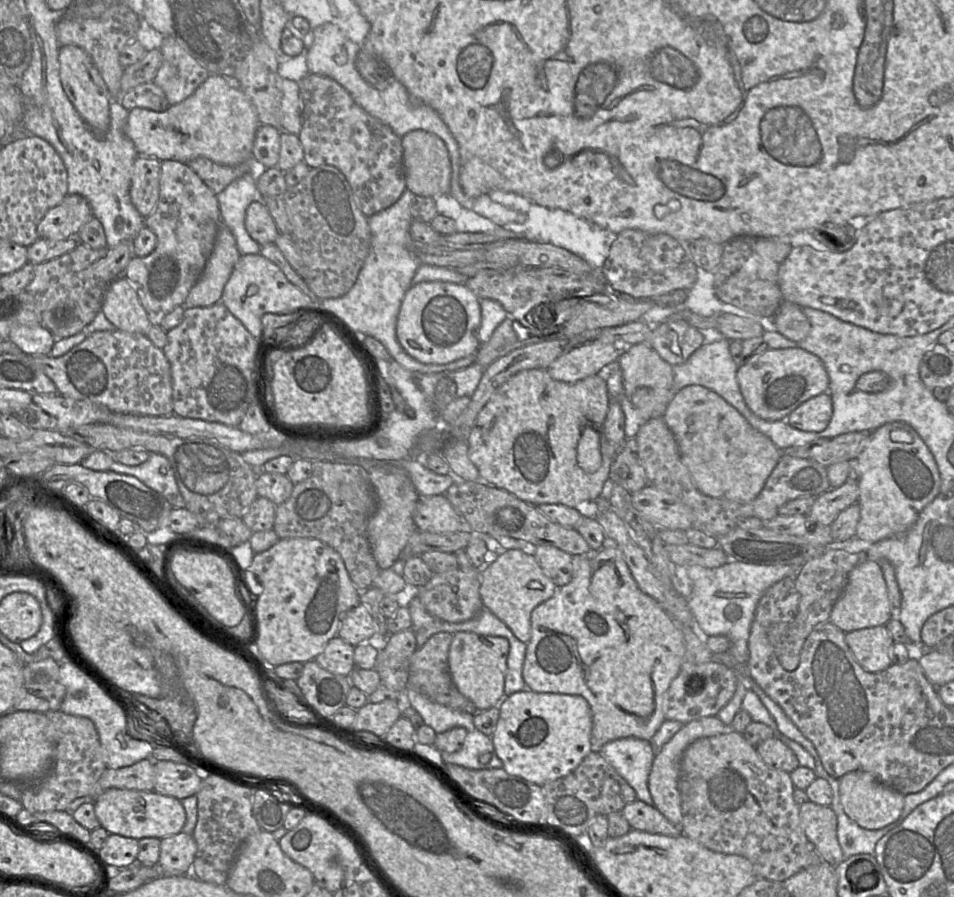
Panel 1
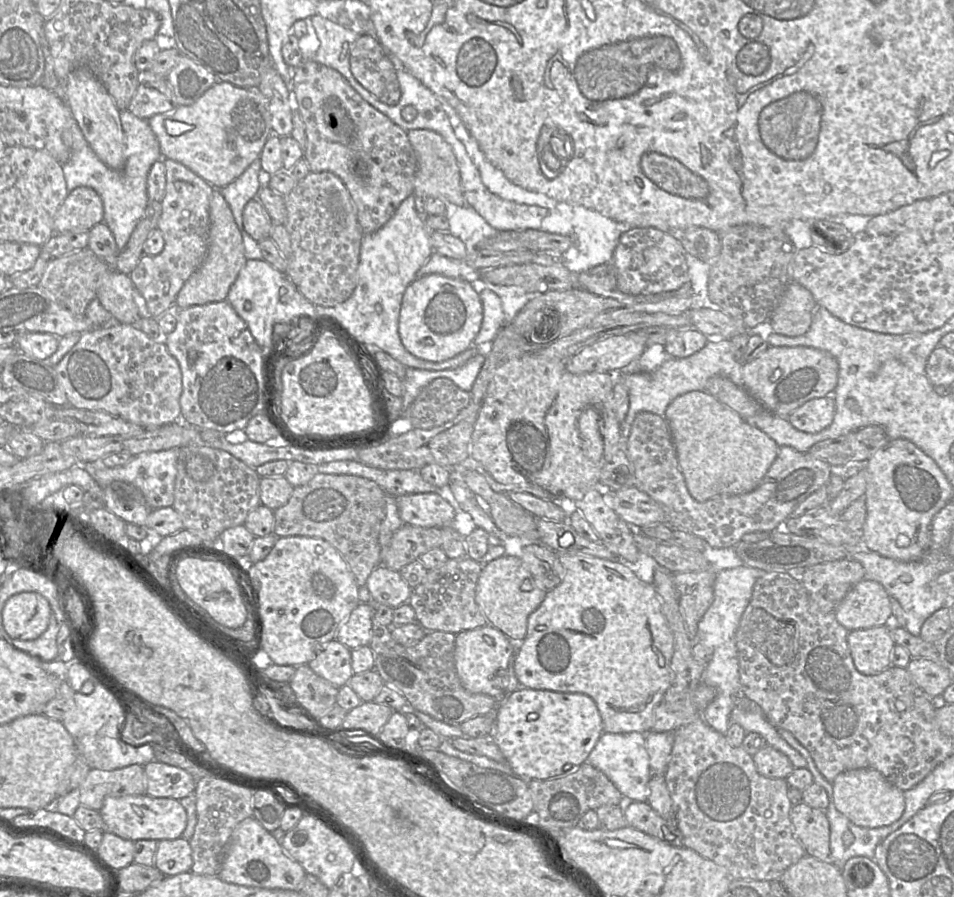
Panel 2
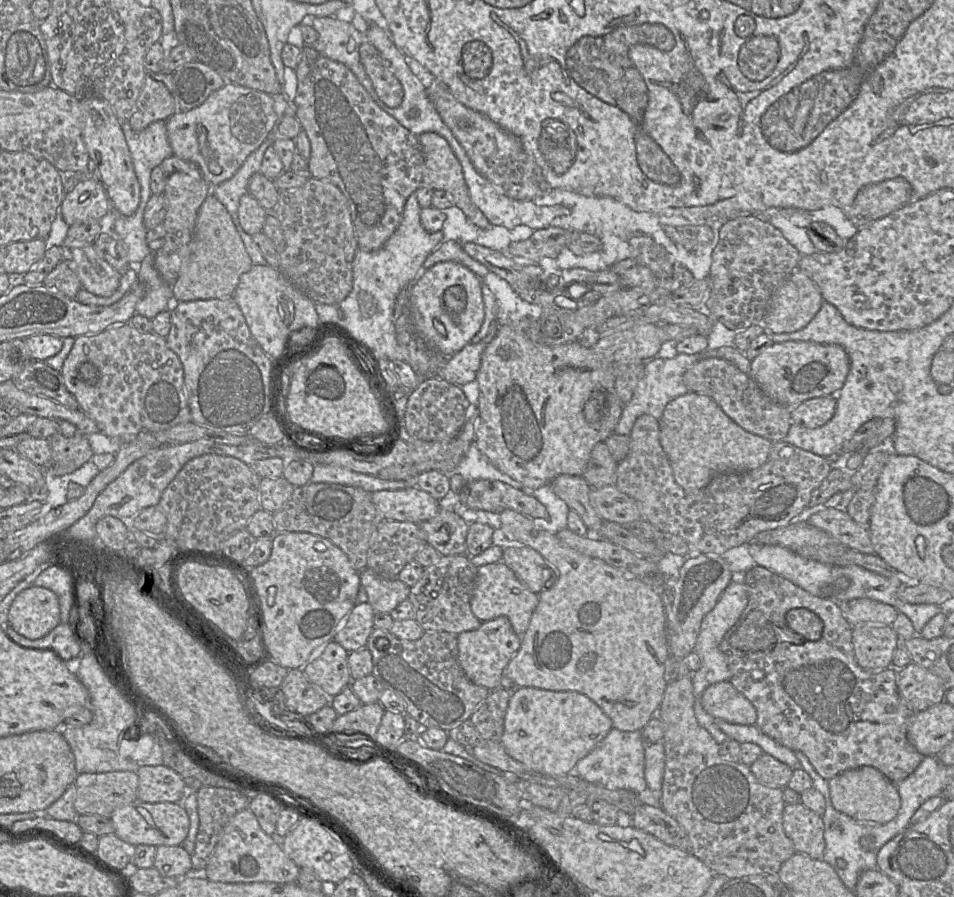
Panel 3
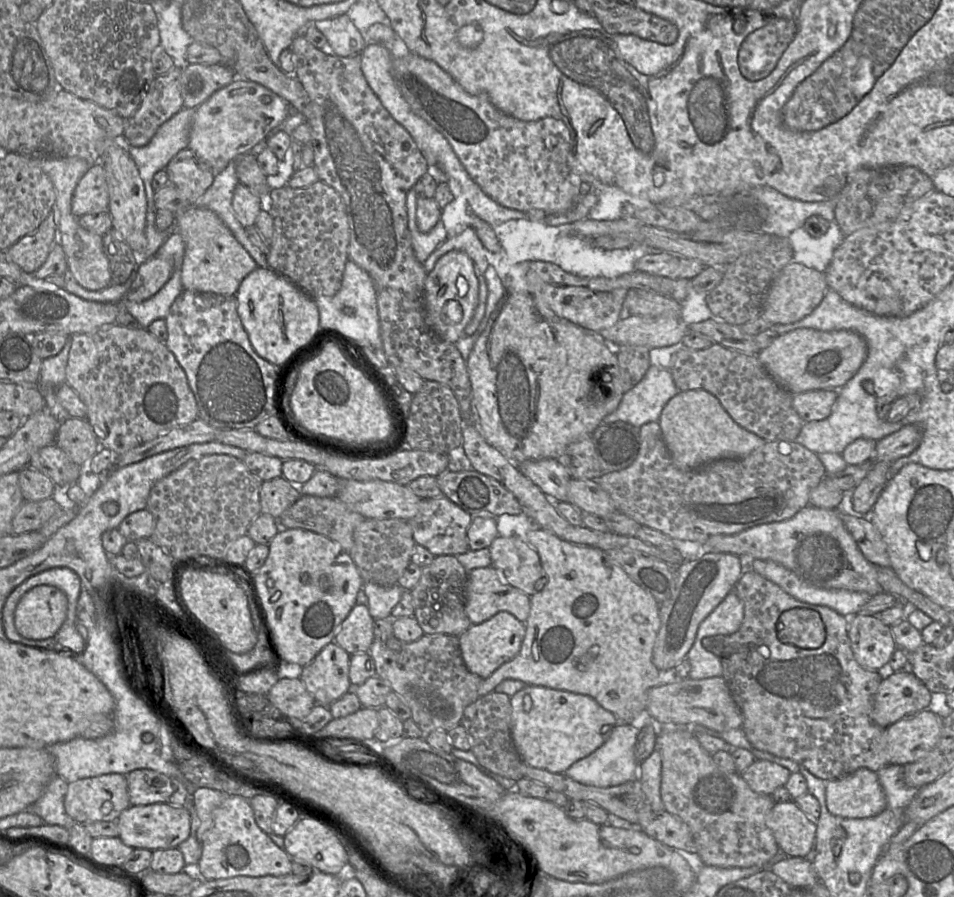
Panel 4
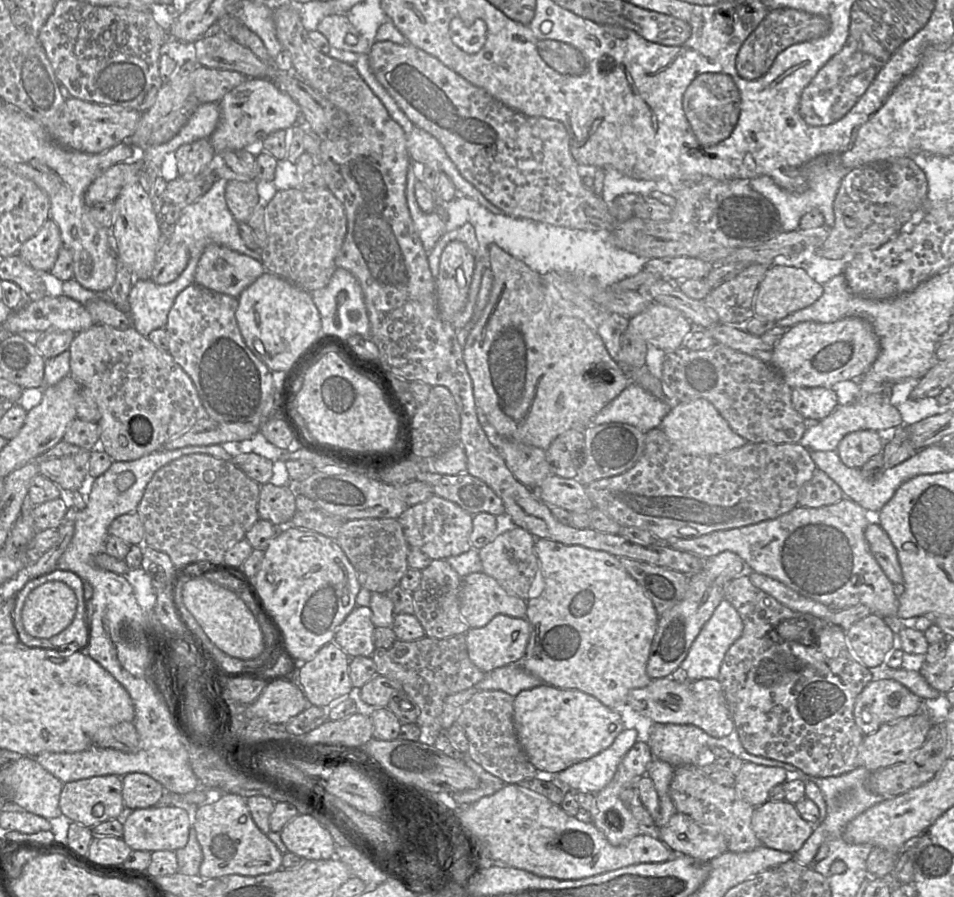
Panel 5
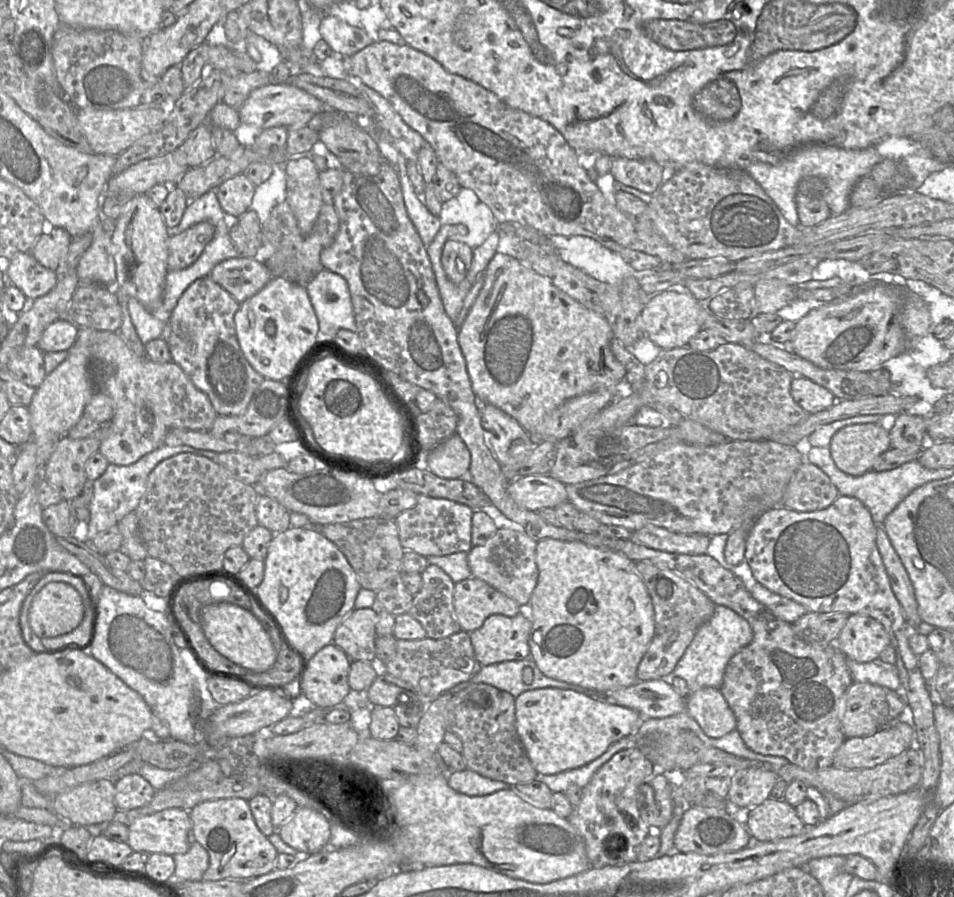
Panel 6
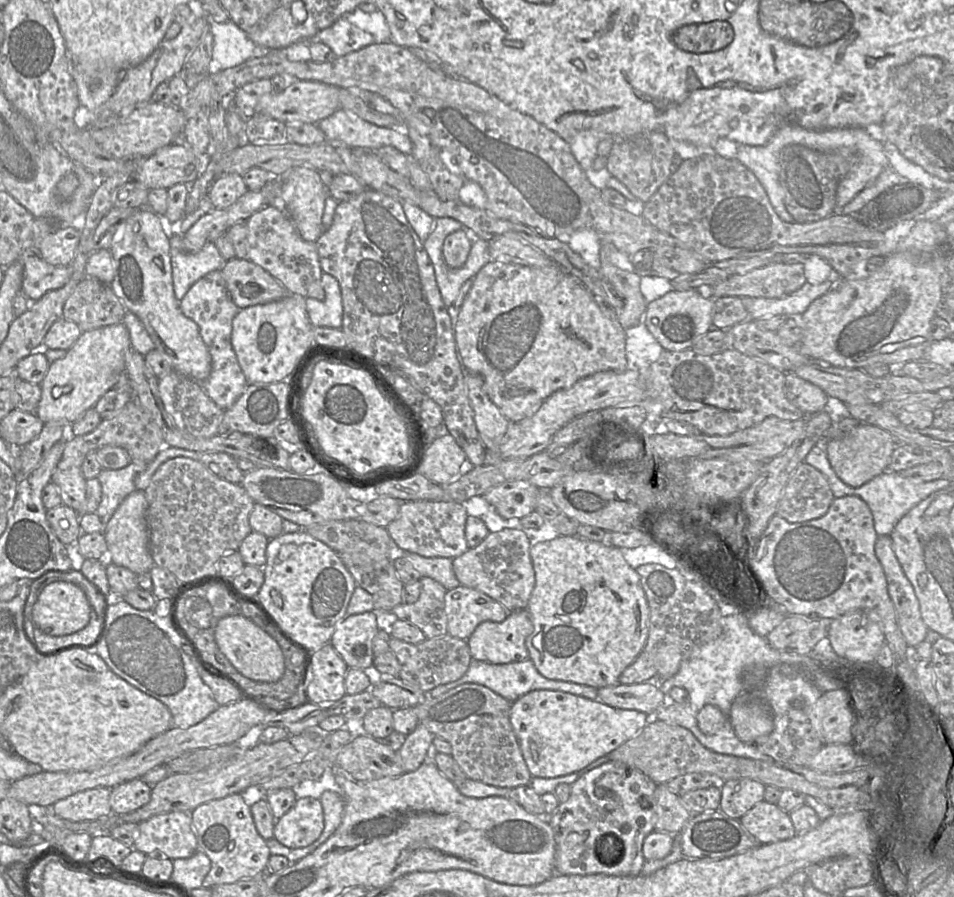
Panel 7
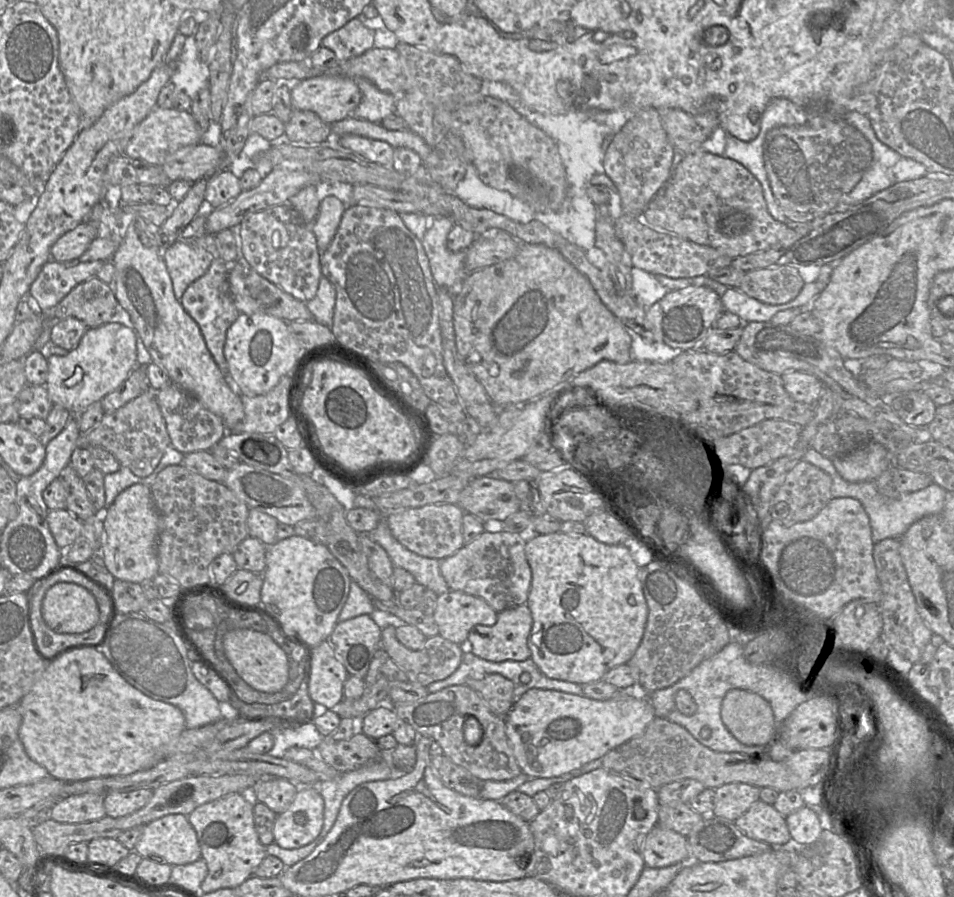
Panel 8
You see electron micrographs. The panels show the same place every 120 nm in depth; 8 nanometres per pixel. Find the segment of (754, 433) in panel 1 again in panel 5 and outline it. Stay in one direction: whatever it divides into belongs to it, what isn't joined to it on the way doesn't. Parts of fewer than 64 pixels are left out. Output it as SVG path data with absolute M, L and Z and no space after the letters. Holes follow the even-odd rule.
M704 398L678 402L663 418L660 428L681 452L694 456L718 455L748 443L729 426L715 406Z

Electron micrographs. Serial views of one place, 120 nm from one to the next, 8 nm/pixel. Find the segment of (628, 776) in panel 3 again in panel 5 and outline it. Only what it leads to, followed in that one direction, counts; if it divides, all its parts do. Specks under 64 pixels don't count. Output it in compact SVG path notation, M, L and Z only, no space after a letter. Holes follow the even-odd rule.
M624 729L611 746L599 754L557 774L539 772L536 777L552 781L562 789L598 794L611 782L621 760L637 741L636 729Z

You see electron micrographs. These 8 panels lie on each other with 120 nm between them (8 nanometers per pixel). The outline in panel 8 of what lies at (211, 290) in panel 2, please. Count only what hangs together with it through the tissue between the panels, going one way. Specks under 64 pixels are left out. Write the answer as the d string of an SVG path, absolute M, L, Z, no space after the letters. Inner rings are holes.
M242 261L230 265L229 284L235 306L240 313L247 315L268 314L284 321L308 321L313 319L305 303L284 292Z

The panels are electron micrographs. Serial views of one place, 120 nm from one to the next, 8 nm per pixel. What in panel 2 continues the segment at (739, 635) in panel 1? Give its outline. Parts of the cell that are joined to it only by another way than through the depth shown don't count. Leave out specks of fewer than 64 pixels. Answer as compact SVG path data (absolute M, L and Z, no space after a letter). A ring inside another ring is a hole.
M746 565L716 573L713 602L699 621L696 633L696 642L713 649L712 659L705 665L701 682L716 690L716 696L702 712L702 718L711 728L721 734L727 732L730 723L739 724L746 733L758 733L765 739L767 745L785 754L794 768L806 768L807 762L801 754L781 737L778 729L767 721L757 704L749 704L741 694L735 634L741 617L751 600L754 584L765 573L764 570Z

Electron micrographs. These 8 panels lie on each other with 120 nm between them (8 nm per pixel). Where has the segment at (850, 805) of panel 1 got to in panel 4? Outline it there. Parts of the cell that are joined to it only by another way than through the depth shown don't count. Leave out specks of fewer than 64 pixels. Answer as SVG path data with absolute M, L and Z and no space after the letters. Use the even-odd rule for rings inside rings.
M868 768L826 782L828 811L844 818L868 818L887 807L885 793L876 772Z

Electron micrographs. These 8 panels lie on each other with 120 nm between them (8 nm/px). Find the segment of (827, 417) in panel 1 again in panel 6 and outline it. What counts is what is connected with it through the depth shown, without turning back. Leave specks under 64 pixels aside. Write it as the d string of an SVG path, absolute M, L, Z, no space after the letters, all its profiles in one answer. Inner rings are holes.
M793 376L791 395L808 414L828 409L837 402L831 391L803 376Z

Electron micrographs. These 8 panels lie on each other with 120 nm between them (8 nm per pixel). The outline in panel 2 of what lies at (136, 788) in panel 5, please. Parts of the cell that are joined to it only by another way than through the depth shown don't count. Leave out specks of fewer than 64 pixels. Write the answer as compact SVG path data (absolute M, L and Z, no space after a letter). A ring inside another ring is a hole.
M153 760L144 765L147 794L181 800L195 792L196 780L186 770Z

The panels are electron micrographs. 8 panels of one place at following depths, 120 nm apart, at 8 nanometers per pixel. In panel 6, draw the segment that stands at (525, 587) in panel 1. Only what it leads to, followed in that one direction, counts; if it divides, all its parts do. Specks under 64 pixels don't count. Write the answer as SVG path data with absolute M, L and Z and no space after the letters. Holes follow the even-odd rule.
M473 576L455 583L453 605L461 630L468 633L479 629L491 615L514 617L524 611L514 599Z

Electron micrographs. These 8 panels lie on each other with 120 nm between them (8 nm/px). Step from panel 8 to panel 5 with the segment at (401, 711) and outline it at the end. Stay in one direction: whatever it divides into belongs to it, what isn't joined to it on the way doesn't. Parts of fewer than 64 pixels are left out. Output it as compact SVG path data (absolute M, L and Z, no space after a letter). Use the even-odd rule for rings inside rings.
M502 690L478 691L464 705L456 721L468 738L468 754L471 758L508 784L535 778L541 772L530 762L518 740L514 723L514 699Z

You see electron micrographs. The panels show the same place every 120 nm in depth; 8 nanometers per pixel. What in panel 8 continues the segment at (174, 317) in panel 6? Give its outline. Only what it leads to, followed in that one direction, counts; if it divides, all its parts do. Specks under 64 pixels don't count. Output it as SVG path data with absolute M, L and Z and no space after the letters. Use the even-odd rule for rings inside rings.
M214 258L207 272L188 286L180 300L185 311L199 325L207 348L226 378L229 378L229 367L224 355L227 331L240 315L231 295L229 267L223 260Z

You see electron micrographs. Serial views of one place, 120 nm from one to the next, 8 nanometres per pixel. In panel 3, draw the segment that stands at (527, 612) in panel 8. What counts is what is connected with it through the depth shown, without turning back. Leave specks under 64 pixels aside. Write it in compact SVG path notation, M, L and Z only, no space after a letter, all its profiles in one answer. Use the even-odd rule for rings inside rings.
M506 616L482 622L476 630L457 635L458 660L466 677L474 684L495 690L503 685L503 671L519 651L522 636L513 630Z

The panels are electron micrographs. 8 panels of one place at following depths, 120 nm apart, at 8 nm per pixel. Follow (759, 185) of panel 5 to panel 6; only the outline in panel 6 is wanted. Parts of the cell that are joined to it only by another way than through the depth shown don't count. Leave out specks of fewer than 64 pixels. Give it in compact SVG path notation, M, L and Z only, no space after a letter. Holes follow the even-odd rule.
M802 146L793 150L777 164L751 162L743 169L774 201L784 218L793 226L799 225L796 193L799 183L806 177L817 176L827 184L826 201L831 215L839 215L850 207L850 195L858 181L882 160L875 146L849 150L836 146Z

